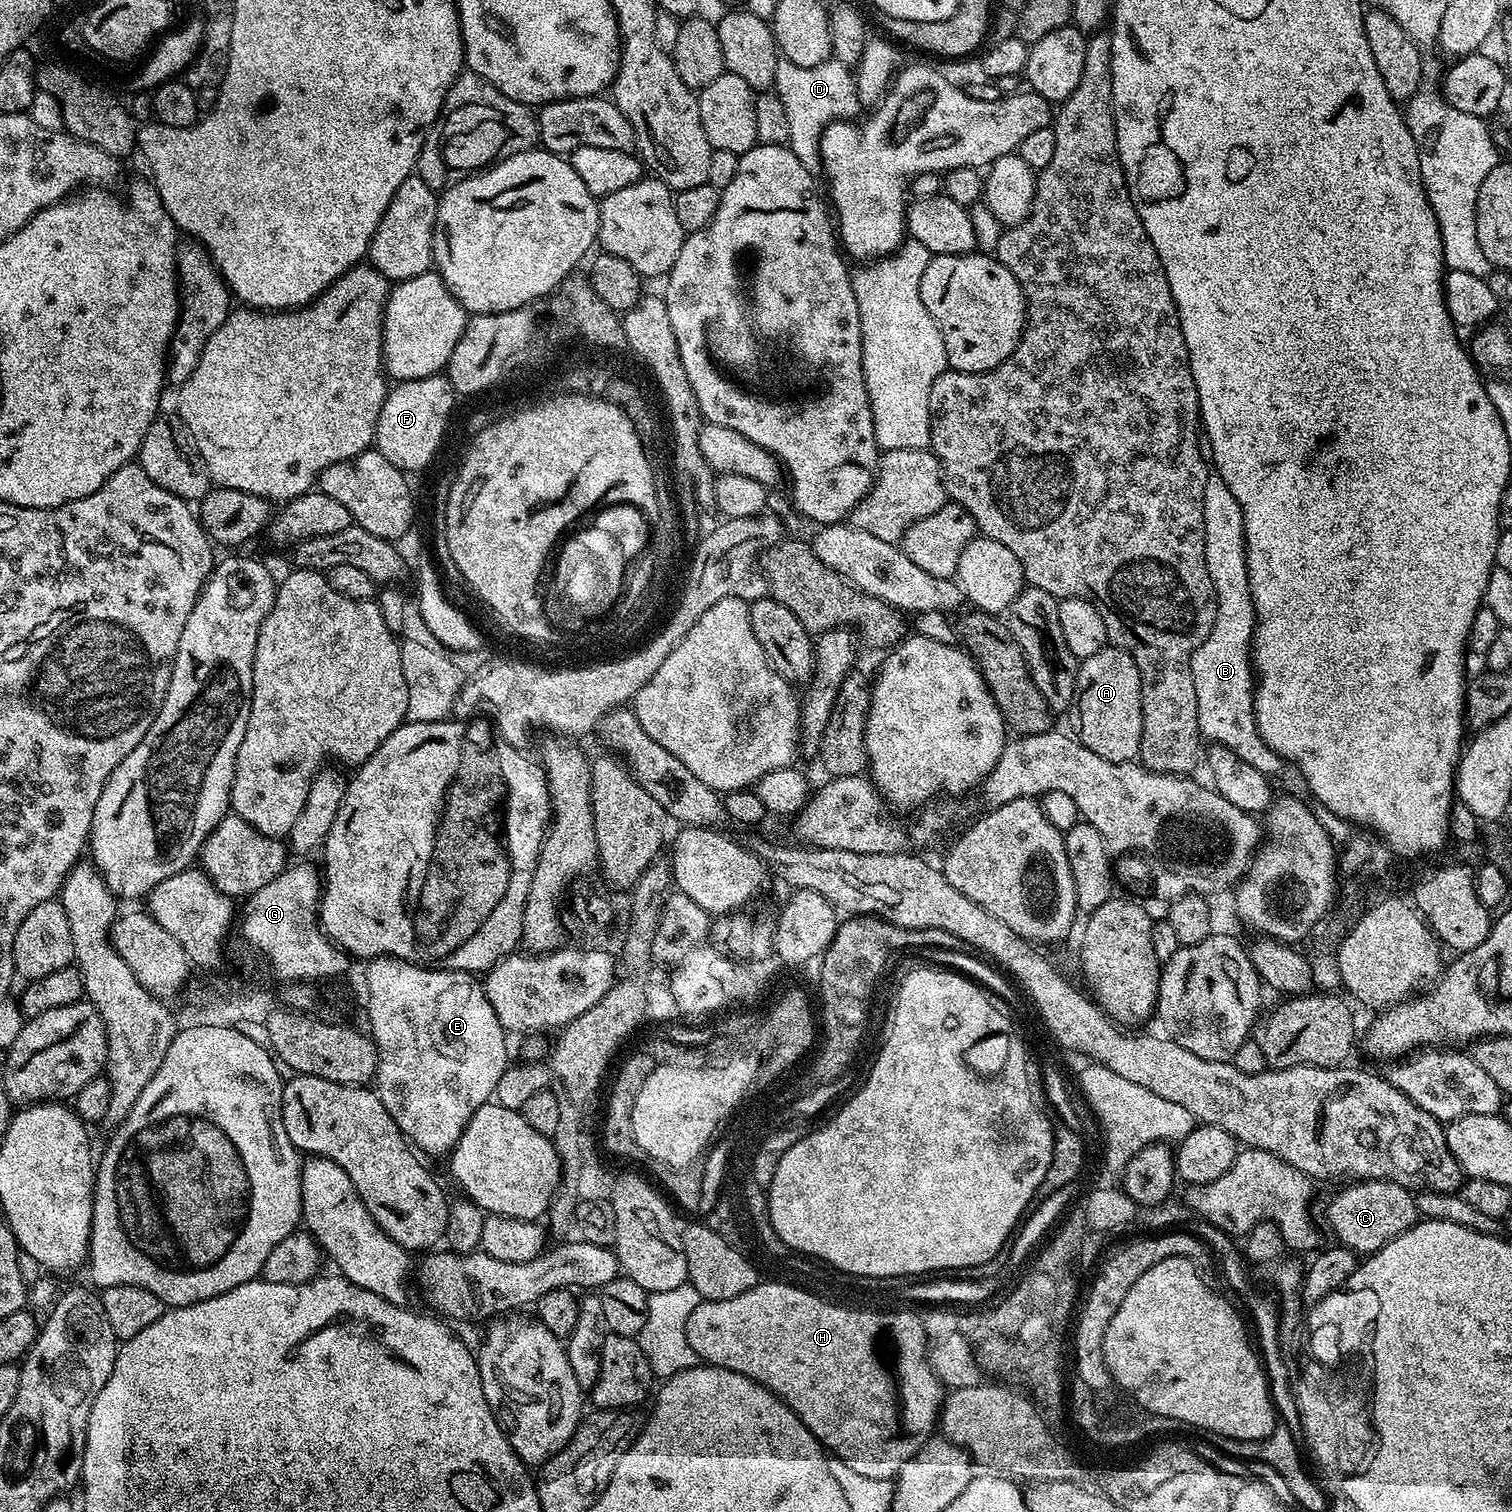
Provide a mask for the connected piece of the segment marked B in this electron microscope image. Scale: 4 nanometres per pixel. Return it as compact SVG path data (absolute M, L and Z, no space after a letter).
M1215 470L1209 471L1206 478L1206 494L1202 494L1202 518L1204 519L1204 557L1206 570L1210 574L1210 582L1214 582L1216 591L1216 617L1214 626L1192 655L1190 674L1194 678L1194 694L1198 694L1198 726L1200 735L1212 744L1221 744L1228 748L1242 762L1254 766L1254 770L1265 776L1275 777L1275 772L1282 767L1280 756L1258 734L1258 726L1252 709L1252 693L1254 691L1254 669L1252 666L1252 635L1256 629L1256 611L1252 601L1252 591L1246 570L1244 557L1244 519L1242 508L1238 506L1238 498L1230 494L1230 486L1222 482Z

